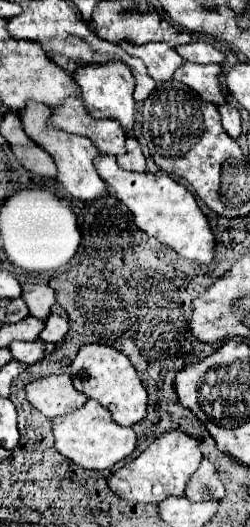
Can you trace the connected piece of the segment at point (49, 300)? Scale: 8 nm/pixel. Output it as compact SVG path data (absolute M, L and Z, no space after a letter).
M24 283L22 299L28 305L30 315L42 321L50 315L50 307L56 303L54 291L48 285L40 285L40 283Z

